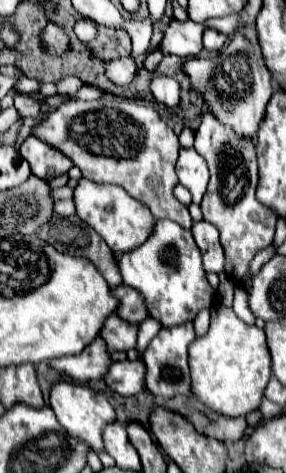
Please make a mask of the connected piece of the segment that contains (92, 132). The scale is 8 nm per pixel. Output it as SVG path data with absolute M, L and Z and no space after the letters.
M107 95L97 101L69 101L61 105L59 109L55 109L53 113L49 113L49 117L33 129L33 135L47 141L61 153L65 153L81 169L85 179L93 183L119 181L113 185L121 185L135 199L149 205L151 213L155 213L155 219L171 219L183 225L185 229L191 229L193 219L189 215L187 205L177 201L177 197L173 195L173 189L179 183L177 173L175 173L175 157L179 151L179 139L173 133L173 129L161 121L159 113L151 105L137 103L131 99L107 97Z

